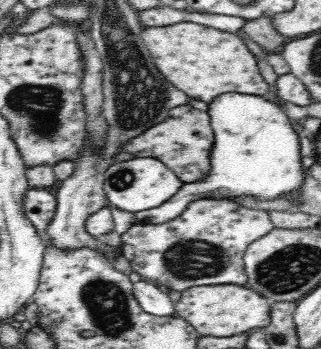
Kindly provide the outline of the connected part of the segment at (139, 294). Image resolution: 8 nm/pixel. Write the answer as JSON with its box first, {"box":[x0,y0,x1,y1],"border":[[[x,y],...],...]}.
{"box":[133,281,175,316],"border":[[[138,281],[133,284],[133,295],[144,312],[156,316],[172,316],[175,303],[168,297],[168,293],[160,290],[154,283]]]}

